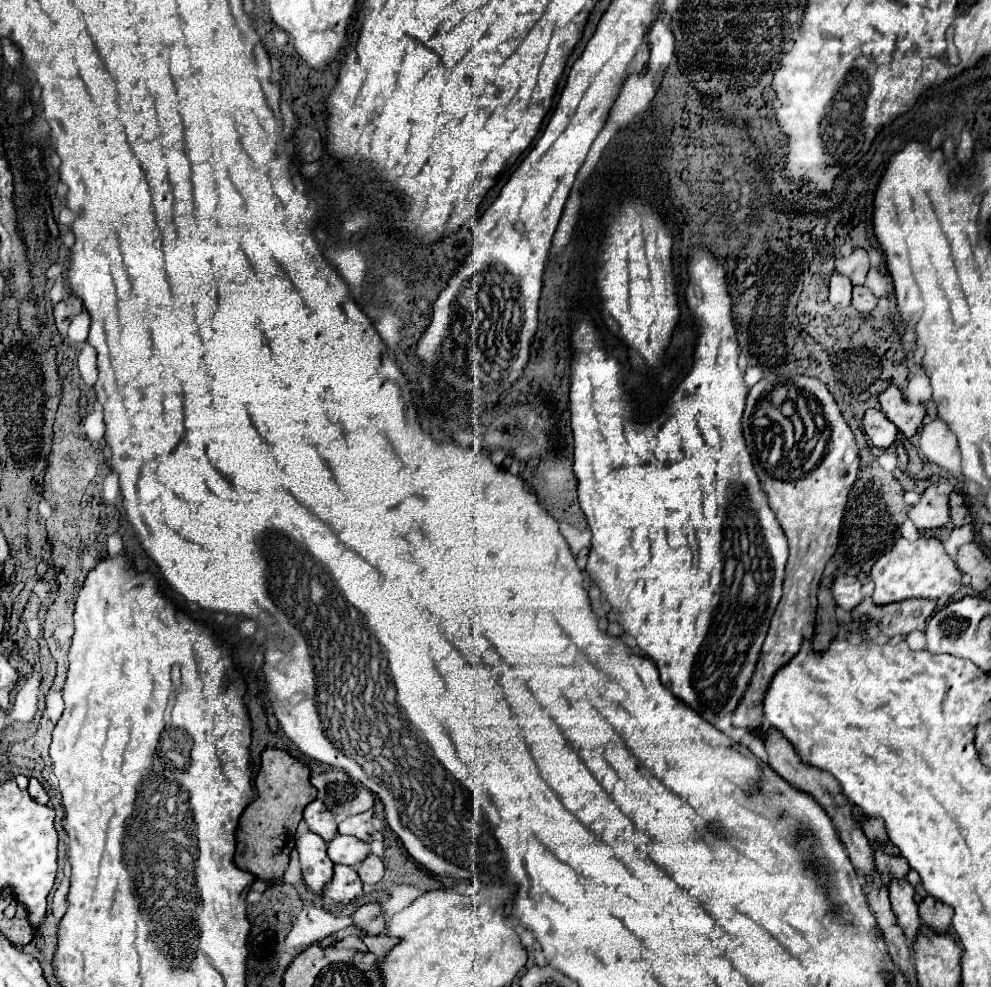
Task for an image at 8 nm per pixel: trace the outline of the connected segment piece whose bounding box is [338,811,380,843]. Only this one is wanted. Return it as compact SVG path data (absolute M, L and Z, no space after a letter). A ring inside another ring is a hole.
M366 811L366 813L360 813L360 815L352 815L352 817L344 819L338 825L338 833L354 835L360 841L366 841L366 843L370 843L374 839L380 839L380 833L372 827L372 811Z

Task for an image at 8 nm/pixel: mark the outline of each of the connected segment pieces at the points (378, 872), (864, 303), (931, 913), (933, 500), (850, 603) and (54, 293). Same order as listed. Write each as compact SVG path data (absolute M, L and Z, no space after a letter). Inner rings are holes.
M368 855L362 865L358 867L358 875L364 883L368 885L374 885L378 883L382 877L384 877L384 865L382 865L382 859L376 857L376 855Z
M856 285L852 289L852 307L856 307L860 313L870 313L876 307L876 303L878 303L878 299L868 287Z
M926 897L920 905L918 905L918 913L920 919L926 927L934 929L936 933L946 933L952 921L952 907L944 905L942 901L936 901L934 897Z
M928 487L920 501L908 509L908 519L918 527L918 529L934 529L946 525L948 519L948 497L938 495L936 487Z
M836 575L834 583L832 583L832 595L838 603L838 607L844 607L846 611L852 611L862 599L862 591L860 591L860 581L856 577L850 575Z
M61 277L53 286L49 293L49 298L52 303L55 305L60 302L66 295L67 287L64 277Z

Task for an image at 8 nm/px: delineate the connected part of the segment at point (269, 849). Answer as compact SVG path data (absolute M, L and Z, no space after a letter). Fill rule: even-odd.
M266 749L260 759L262 767L256 777L256 789L262 797L258 795L256 801L252 801L240 817L234 863L254 877L268 881L270 885L280 885L292 853L288 835L300 823L304 807L316 799L316 787L310 783L310 769L290 757L286 751ZM280 769L284 769L286 773L280 773Z

